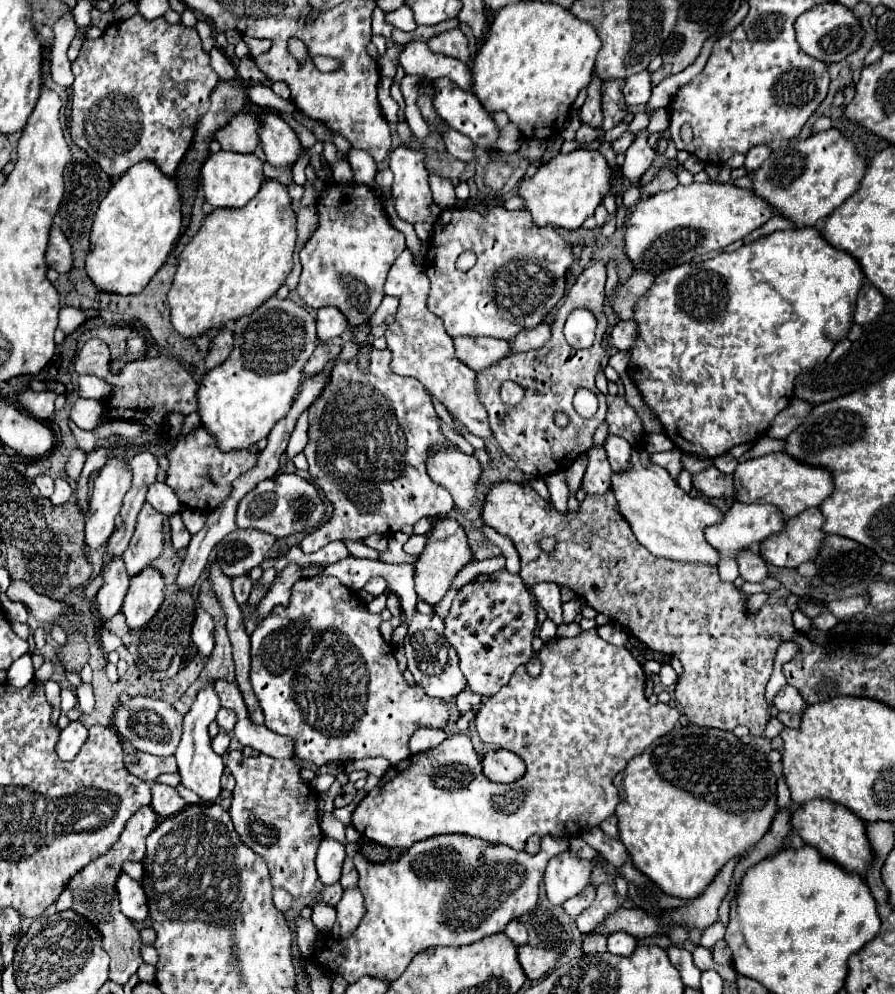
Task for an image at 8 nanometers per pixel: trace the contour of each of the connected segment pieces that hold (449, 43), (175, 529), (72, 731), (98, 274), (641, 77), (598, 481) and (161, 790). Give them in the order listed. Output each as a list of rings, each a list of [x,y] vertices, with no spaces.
[[[461,29],[445,31],[445,33],[439,33],[439,35],[431,37],[427,41],[427,47],[431,49],[431,53],[449,55],[449,57],[455,57],[455,59],[459,59],[463,63],[471,61],[469,43],[467,43],[467,37],[461,33]]]
[[[171,515],[169,517],[169,525],[171,525],[171,537],[173,537],[173,547],[175,549],[183,549],[187,547],[191,533],[187,531],[187,527],[183,525],[183,521],[179,521],[179,515]]]
[[[79,721],[69,723],[61,731],[59,741],[57,741],[57,755],[59,755],[59,759],[73,761],[85,741],[87,741],[87,729]]]
[[[139,161],[125,171],[111,187],[91,227],[91,253],[87,273],[107,293],[139,293],[163,267],[181,231],[181,195],[173,177],[167,177],[157,163]]]
[[[641,71],[637,75],[631,75],[625,79],[625,85],[623,85],[623,95],[625,95],[625,101],[631,105],[631,107],[637,107],[637,105],[647,105],[649,97],[651,97],[651,73],[649,71]]]
[[[593,445],[589,449],[589,463],[587,463],[587,471],[583,477],[583,489],[585,493],[605,493],[611,485],[611,467],[607,461],[607,453],[603,449],[603,445]]]
[[[153,783],[153,801],[151,807],[159,817],[171,817],[179,813],[187,803],[179,797],[175,787]]]

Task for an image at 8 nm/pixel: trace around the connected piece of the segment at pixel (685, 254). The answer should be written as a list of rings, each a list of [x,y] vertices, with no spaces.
[[[691,183],[651,195],[635,205],[625,233],[625,251],[635,269],[655,275],[689,263],[697,255],[719,251],[765,225],[777,213],[751,189],[733,183]]]

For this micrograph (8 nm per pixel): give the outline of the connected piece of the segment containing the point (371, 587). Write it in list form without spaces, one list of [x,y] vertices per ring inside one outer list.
[[[373,577],[365,585],[365,591],[371,595],[381,595],[381,593],[385,593],[385,589],[387,589],[387,583],[383,577]]]

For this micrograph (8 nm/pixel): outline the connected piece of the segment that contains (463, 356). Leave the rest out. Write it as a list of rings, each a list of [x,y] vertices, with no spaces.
[[[459,337],[453,341],[457,349],[457,357],[467,363],[473,371],[487,371],[489,367],[501,363],[511,355],[511,347],[501,339],[475,339],[475,337]]]

